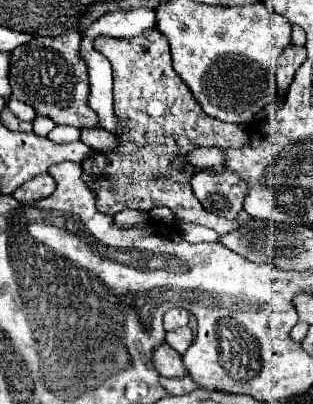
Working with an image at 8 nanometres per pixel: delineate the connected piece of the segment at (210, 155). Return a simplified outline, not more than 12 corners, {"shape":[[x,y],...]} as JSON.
{"shape":[[200,147],[188,155],[196,169],[224,167],[224,151]]}

